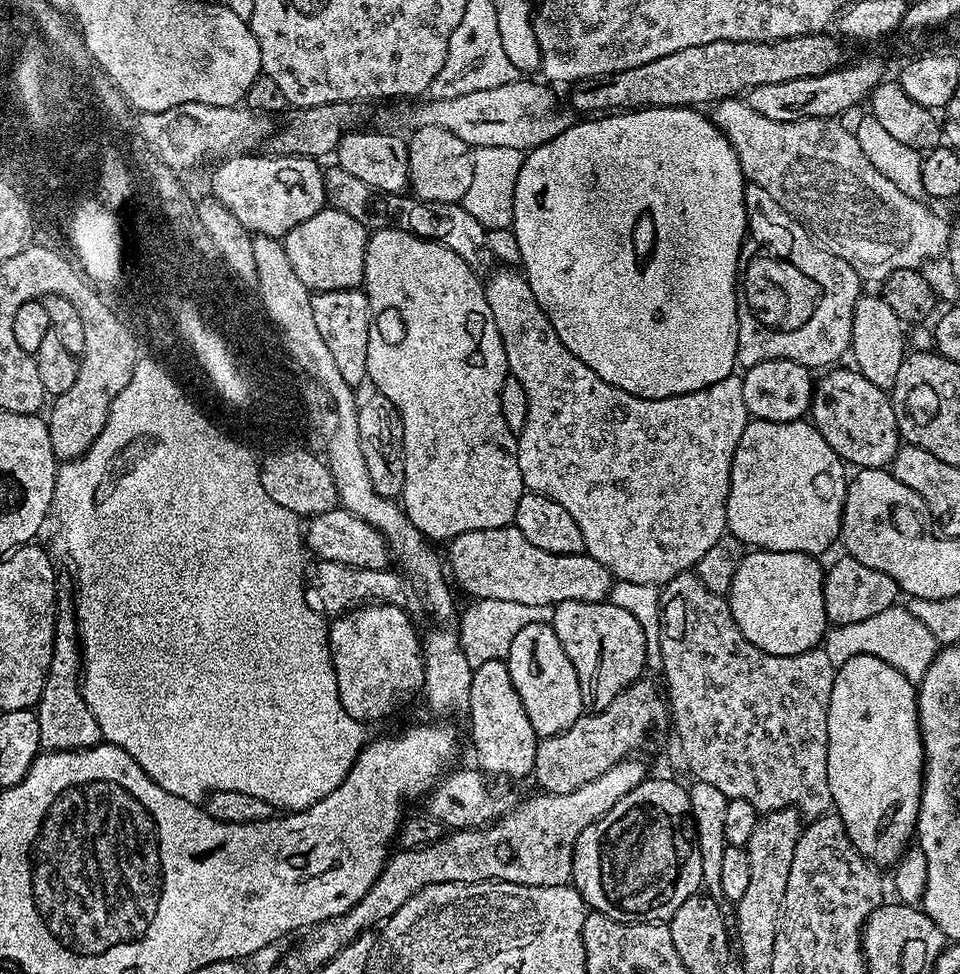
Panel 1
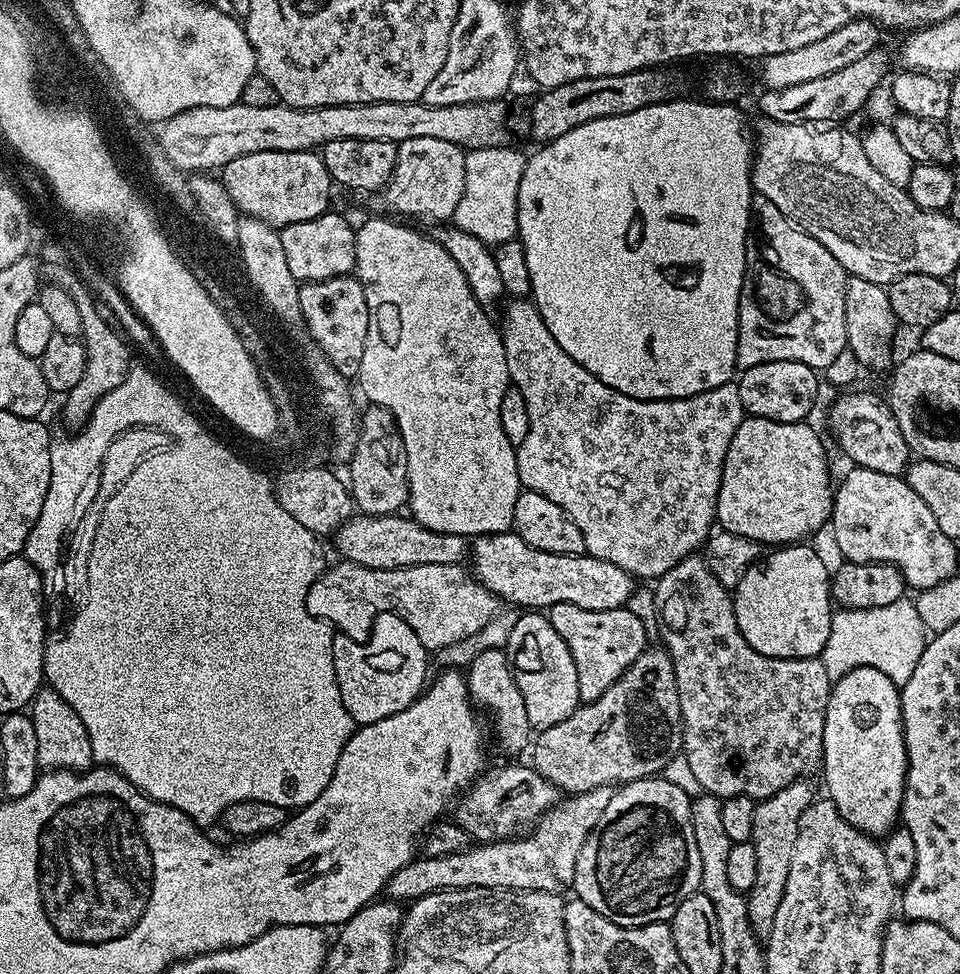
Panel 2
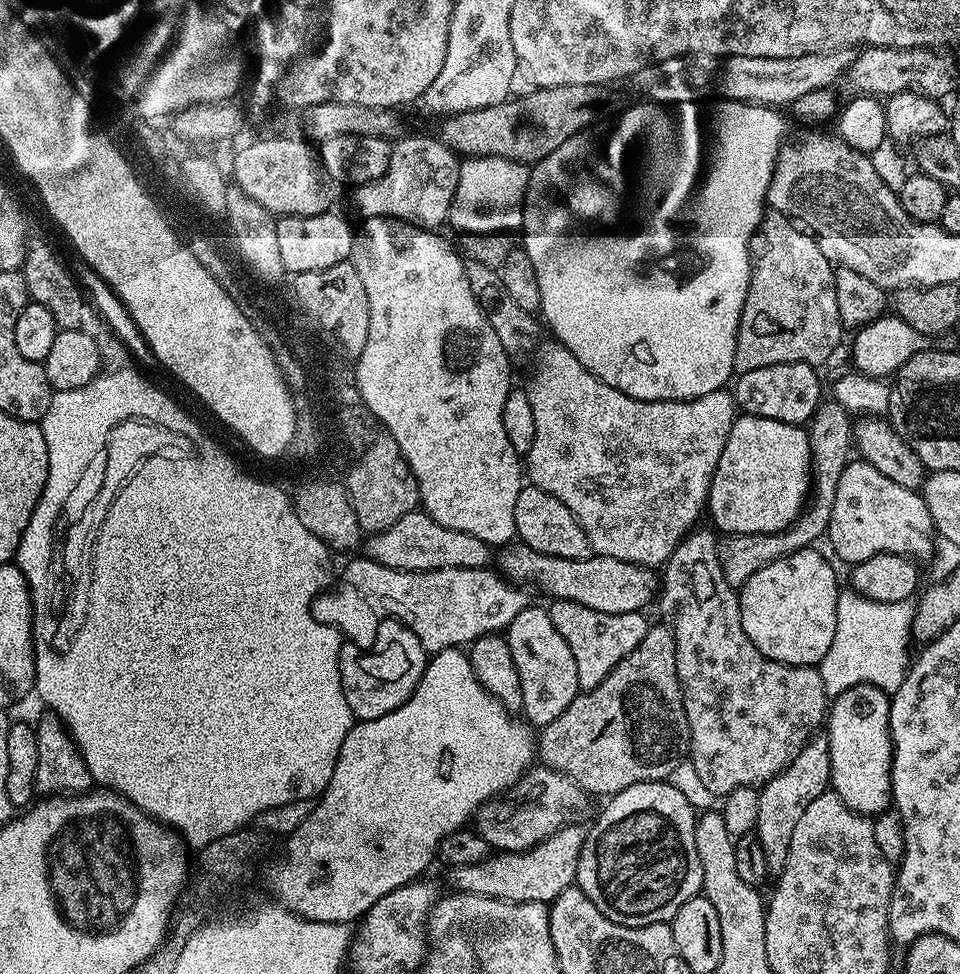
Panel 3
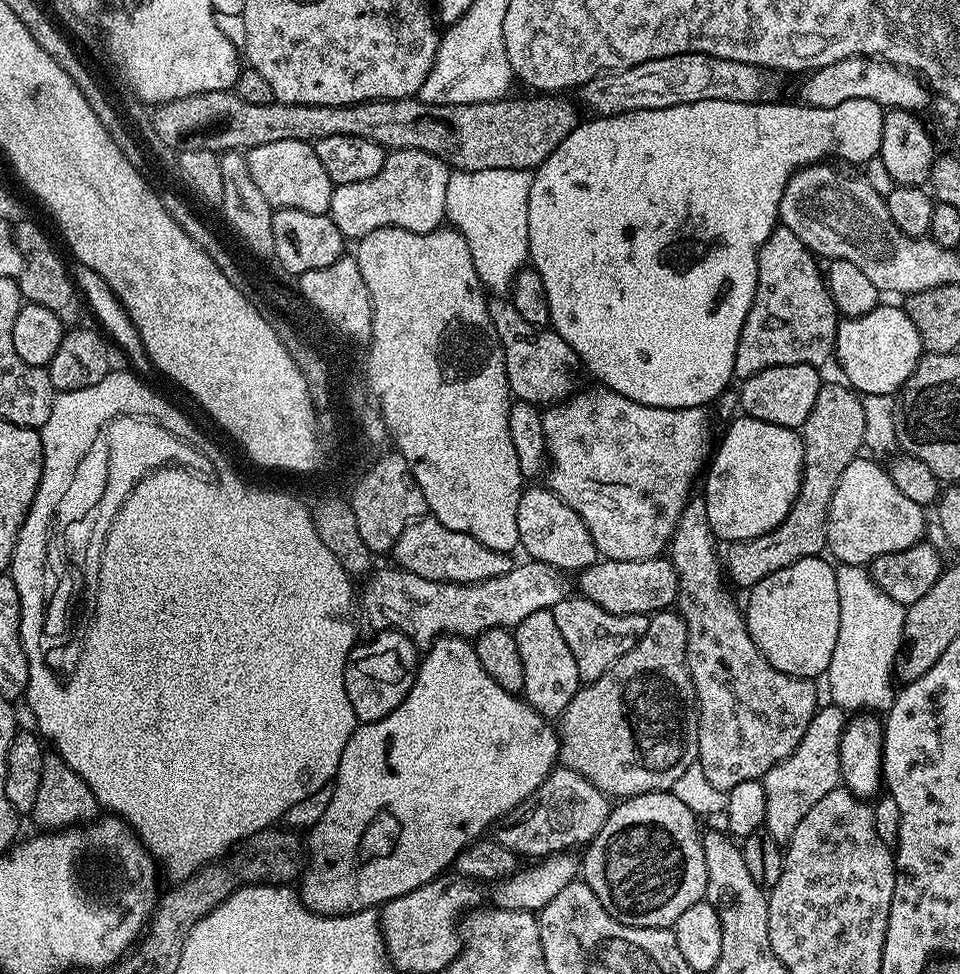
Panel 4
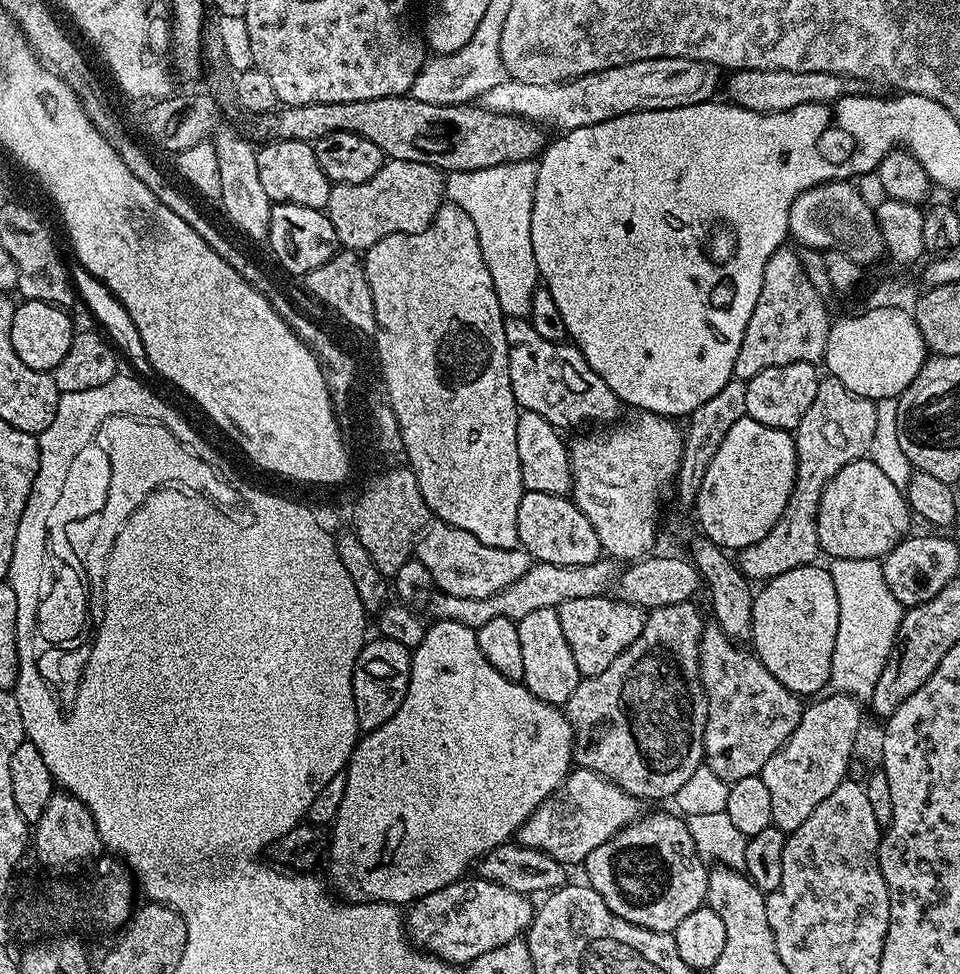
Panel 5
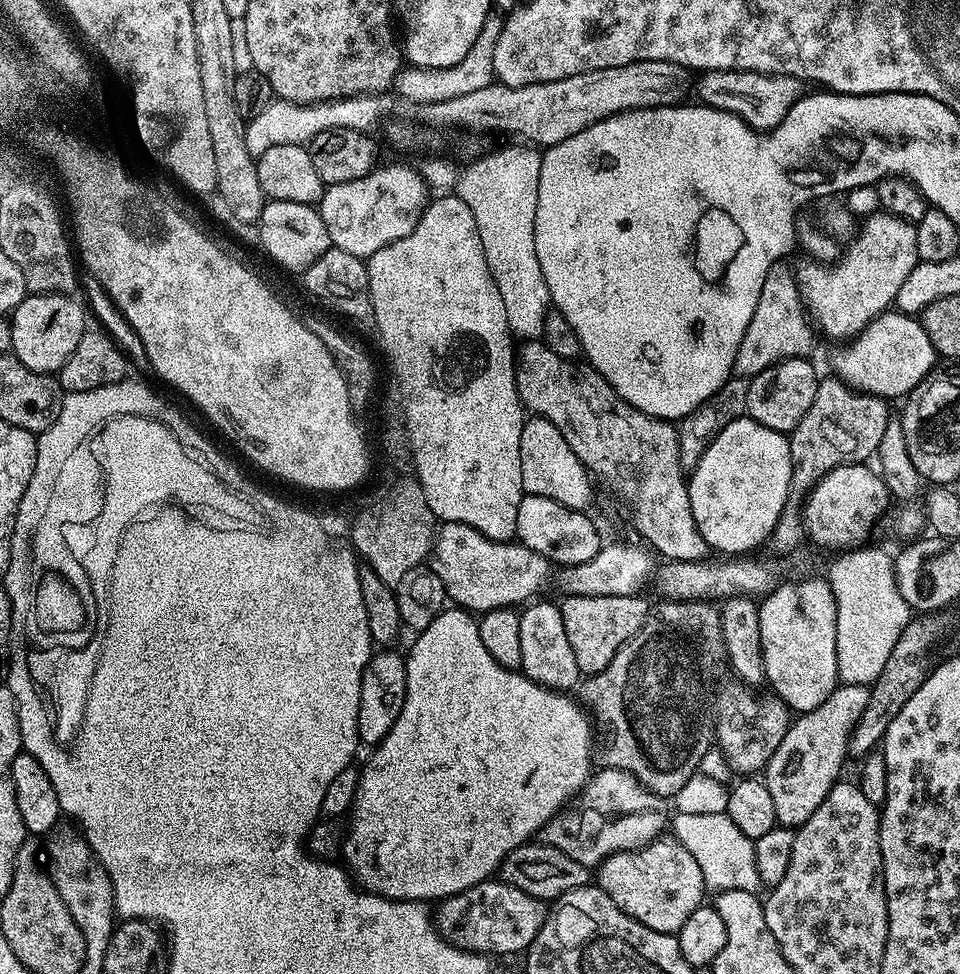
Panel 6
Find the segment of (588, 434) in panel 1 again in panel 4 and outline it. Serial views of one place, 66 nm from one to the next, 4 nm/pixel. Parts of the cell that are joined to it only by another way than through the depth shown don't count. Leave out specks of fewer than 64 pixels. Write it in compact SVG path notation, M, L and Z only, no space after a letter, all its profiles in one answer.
M600 386L597 389L597 392L569 395L563 402L543 409L544 446L550 461L546 468L546 484L578 514L578 518L582 518L582 522L586 522L586 530L590 530L590 538L594 538L594 546L603 559L649 560L671 545L682 506L693 495L692 483L696 475L698 480L705 471L710 456L708 435L712 432L712 424L704 408L646 406L609 388Z

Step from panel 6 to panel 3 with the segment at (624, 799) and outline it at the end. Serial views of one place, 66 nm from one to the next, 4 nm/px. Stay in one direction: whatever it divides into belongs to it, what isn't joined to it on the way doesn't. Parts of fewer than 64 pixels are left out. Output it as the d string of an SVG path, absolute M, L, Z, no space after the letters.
M534 766L521 776L513 788L508 789L506 798L493 798L481 806L474 817L474 828L482 838L486 838L489 849L497 853L525 852L538 846L558 830L568 827L569 824L583 821L584 811L588 808L588 800L590 801L589 793L582 791L569 776L564 776L553 768Z

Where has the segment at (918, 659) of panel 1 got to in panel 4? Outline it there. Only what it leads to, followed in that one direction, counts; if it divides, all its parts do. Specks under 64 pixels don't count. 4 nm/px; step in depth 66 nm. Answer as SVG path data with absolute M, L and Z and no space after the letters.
M840 564L836 568L838 582L838 642L834 642L834 655L830 657L830 666L826 673L831 703L845 710L871 710L876 714L887 713L894 699L894 669L896 656L900 653L900 641L904 639L905 605L894 602L890 594L880 589L871 578L869 569L859 564Z

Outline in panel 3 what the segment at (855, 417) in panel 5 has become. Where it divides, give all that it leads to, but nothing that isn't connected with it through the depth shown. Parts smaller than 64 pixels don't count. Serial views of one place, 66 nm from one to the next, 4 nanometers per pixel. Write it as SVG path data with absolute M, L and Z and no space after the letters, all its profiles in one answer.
M835 402L821 403L806 428L810 442L810 454L812 455L812 483L810 485L810 499L807 501L804 511L800 513L800 517L781 532L767 532L766 534L738 534L734 532L719 537L716 546L718 566L722 566L722 578L726 578L726 582L730 582L732 588L739 590L750 578L750 574L758 574L758 570L762 570L762 566L770 566L770 562L778 562L778 558L786 558L798 550L813 547L817 543L815 540L823 541L825 539L830 526L830 514L834 514L834 497L838 494L838 478L842 478L842 470L850 463L850 457L854 452L853 427L853 417L843 406Z

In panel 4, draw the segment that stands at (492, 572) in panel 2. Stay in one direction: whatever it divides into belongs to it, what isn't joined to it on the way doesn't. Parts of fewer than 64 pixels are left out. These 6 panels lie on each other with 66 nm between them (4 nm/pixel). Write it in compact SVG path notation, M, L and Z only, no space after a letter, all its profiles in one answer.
M663 555L655 556L649 560L606 560L597 559L596 563L583 569L579 573L579 595L586 600L593 600L602 610L610 610L610 614L638 614L648 616L661 610L668 610L675 605L676 595L680 589L680 576L674 570L671 559Z

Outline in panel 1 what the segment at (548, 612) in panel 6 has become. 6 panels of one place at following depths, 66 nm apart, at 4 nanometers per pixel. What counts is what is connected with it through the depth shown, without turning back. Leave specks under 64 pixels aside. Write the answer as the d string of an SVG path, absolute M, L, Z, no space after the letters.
M551 623L532 624L519 630L510 642L506 663L510 670L510 682L514 690L518 690L518 698L522 698L522 706L526 706L526 718L530 718L530 726L534 726L537 737L562 734L570 730L570 726L574 726L574 722L578 722L580 716L585 715L582 686L578 686L574 662L566 658L566 650L562 650L562 642L558 642L558 634L554 634Z

